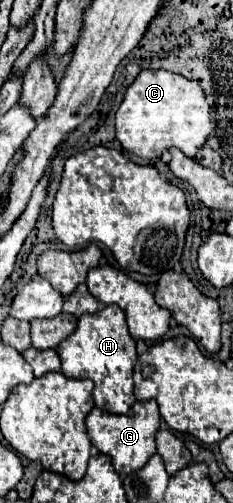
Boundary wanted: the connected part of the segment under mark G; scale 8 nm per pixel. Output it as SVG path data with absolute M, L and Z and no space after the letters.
M155 400L147 402L135 402L129 414L109 414L105 410L93 408L91 414L85 420L87 434L91 444L101 452L107 454L113 460L115 472L119 476L127 476L129 472L135 472L147 464L147 460L155 454L155 432L161 424L161 414Z

